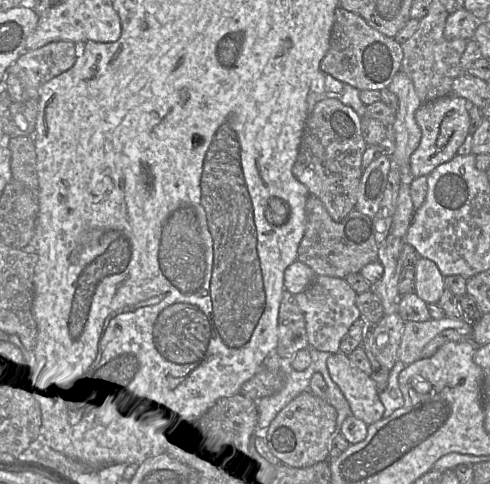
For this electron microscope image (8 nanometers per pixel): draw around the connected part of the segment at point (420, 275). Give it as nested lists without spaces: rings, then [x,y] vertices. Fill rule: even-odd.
[[[420,258],[415,267],[414,292],[427,304],[438,303],[445,289],[445,276],[430,259]]]

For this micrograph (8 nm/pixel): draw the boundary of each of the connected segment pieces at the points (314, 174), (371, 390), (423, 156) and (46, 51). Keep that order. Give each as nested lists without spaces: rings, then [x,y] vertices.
[[[325,98],[316,103],[305,121],[298,155],[293,165],[294,177],[318,197],[335,221],[343,220],[356,209],[358,188],[363,174],[362,156],[367,148],[361,130],[361,116],[339,98]]]
[[[341,352],[327,359],[331,379],[337,384],[349,403],[354,417],[371,425],[384,418],[384,405],[373,379],[351,363]]]
[[[446,95],[431,102],[423,103],[415,113],[415,120],[421,130],[421,140],[410,156],[413,179],[428,176],[438,166],[450,161],[464,143],[469,133],[470,118],[468,101],[464,98]]]
[[[56,41],[26,51],[6,70],[18,77],[29,99],[38,99],[40,87],[69,70],[76,62],[76,47],[71,41]]]

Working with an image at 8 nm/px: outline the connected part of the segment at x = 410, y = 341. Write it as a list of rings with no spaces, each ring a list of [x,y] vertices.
[[[448,317],[443,319],[429,319],[424,322],[405,322],[398,361],[409,365],[421,359],[421,353],[427,343],[445,329],[455,329],[470,336],[472,327],[463,319],[454,320]]]

